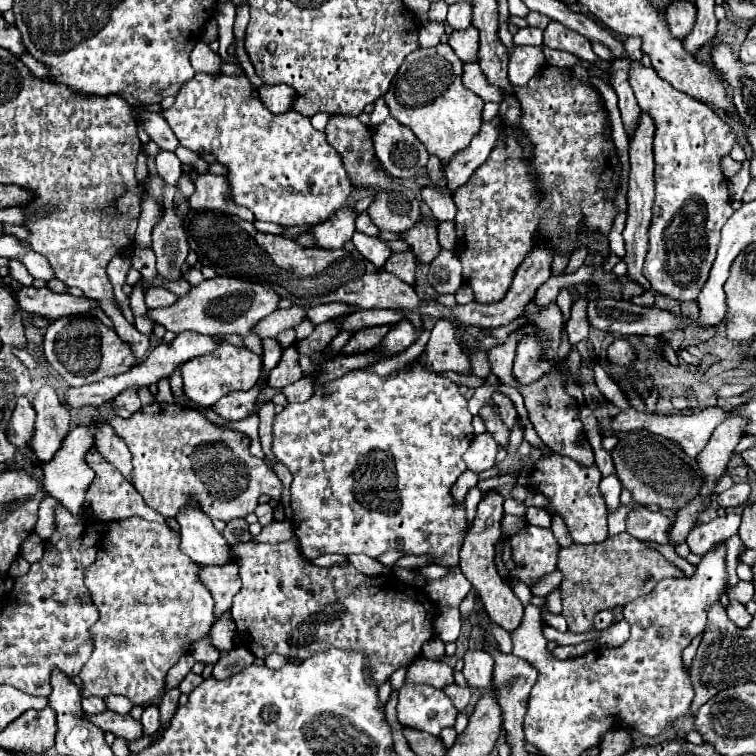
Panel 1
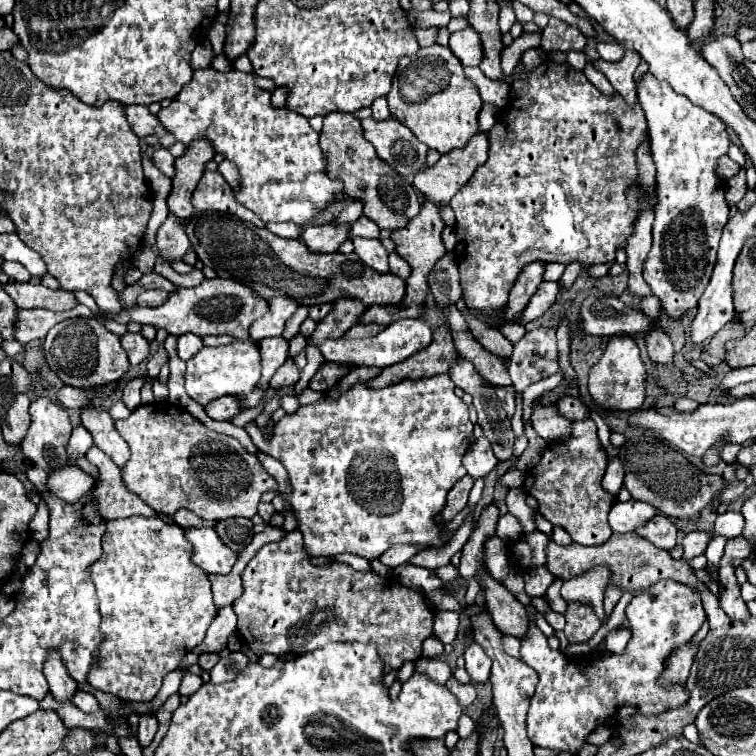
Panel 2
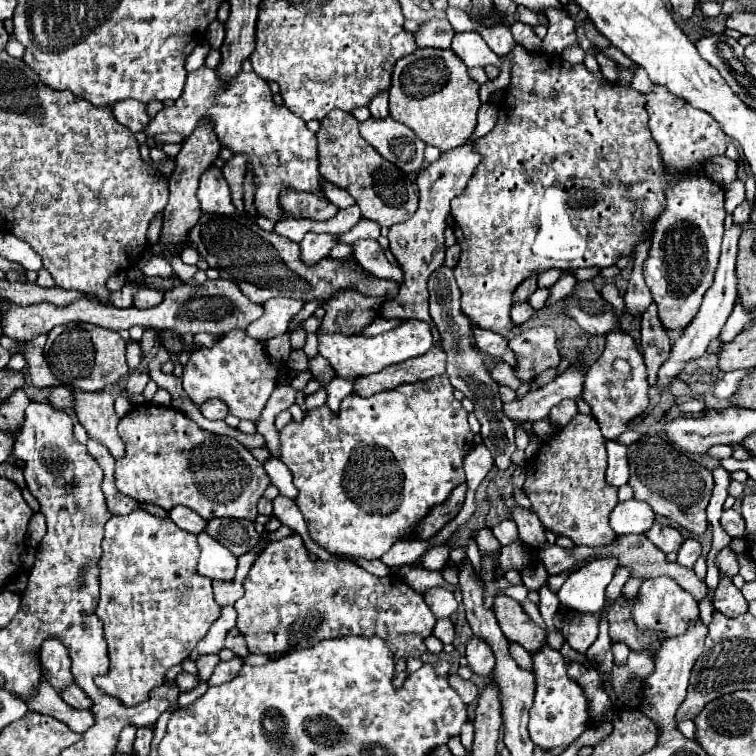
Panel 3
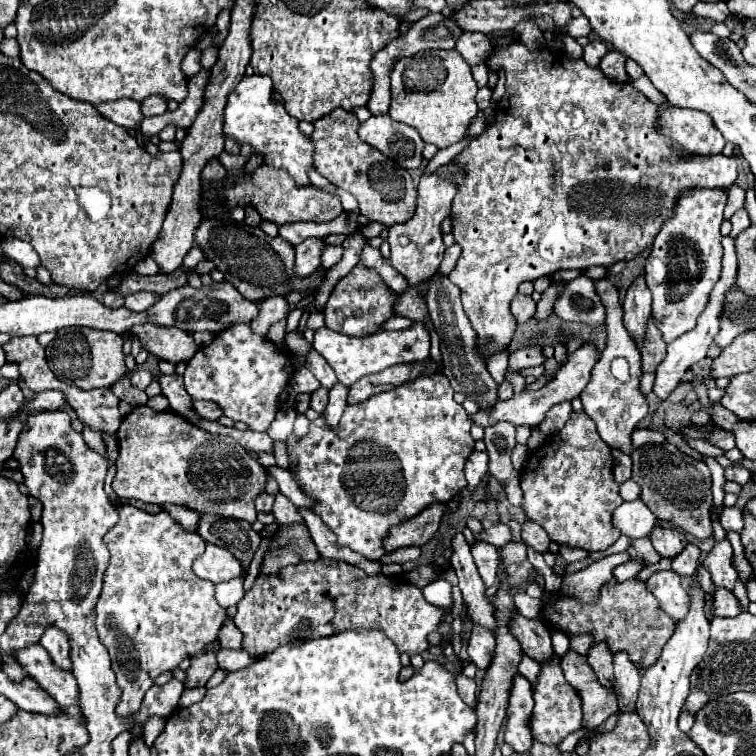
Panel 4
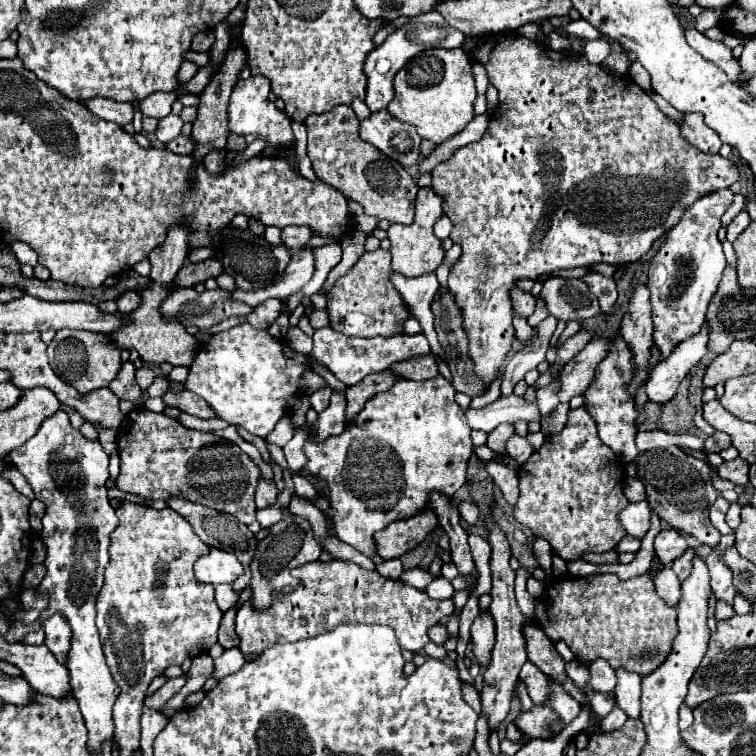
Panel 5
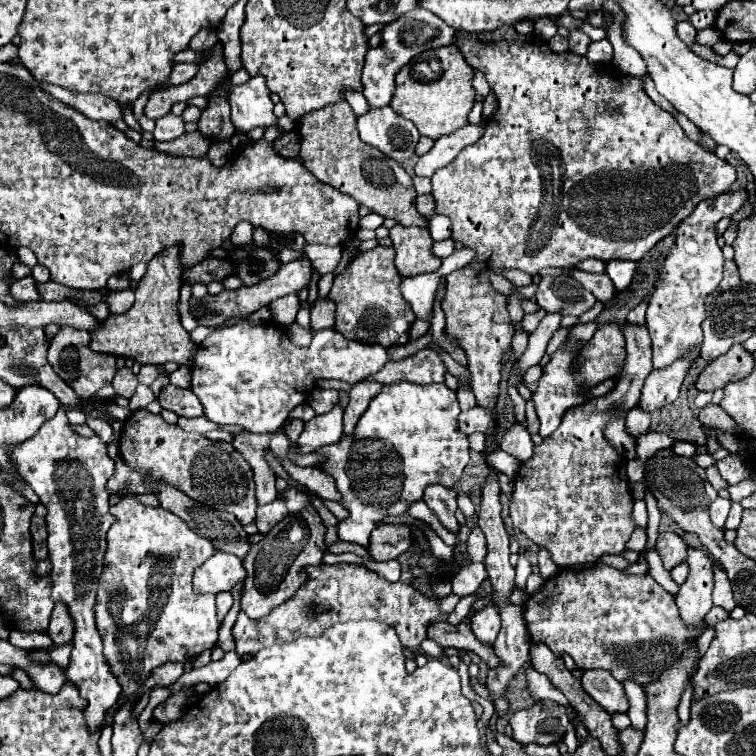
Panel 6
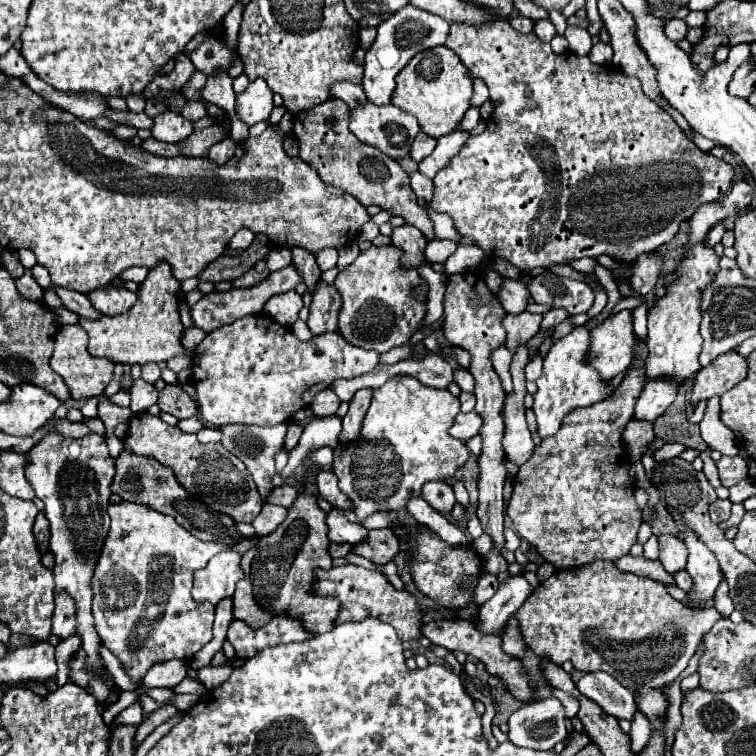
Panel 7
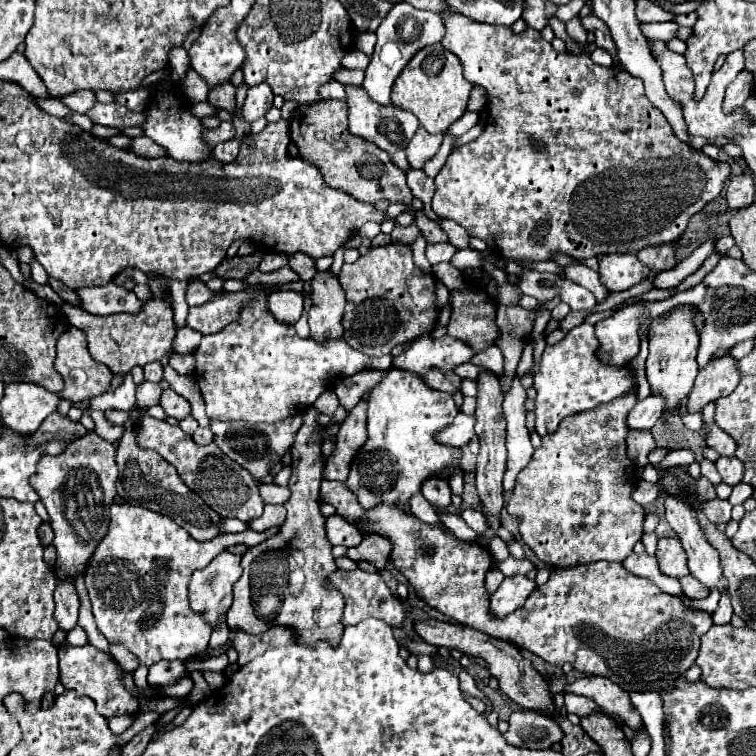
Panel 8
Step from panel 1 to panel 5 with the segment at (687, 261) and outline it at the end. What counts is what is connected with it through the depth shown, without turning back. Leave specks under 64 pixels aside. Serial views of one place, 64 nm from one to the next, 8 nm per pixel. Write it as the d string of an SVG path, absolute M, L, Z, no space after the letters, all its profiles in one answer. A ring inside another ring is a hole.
M684 114L684 122L680 124L680 130L682 130L682 136L692 144L696 146L698 150L702 152L710 152L710 154L716 154L722 146L720 138L716 132L712 132L700 114ZM718 190L698 198L682 216L682 220L666 232L666 242L658 250L648 272L648 290L654 322L654 346L658 346L660 360L672 354L676 344L696 336L704 324L704 314L712 294L718 288L722 270L726 266L722 244L718 242L720 218L732 204L730 190Z

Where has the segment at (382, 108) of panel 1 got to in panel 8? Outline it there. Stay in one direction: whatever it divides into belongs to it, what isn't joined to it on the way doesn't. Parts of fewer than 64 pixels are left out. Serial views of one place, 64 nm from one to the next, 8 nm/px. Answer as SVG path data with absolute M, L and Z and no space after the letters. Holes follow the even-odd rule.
M406 2L394 4L394 8L388 12L388 16L382 20L382 24L376 30L378 42L374 56L366 68L366 78L364 78L364 90L376 100L378 104L392 104L390 100L390 90L402 68L410 62L410 58L422 50L428 44L436 44L444 36L444 22L440 14L428 12L428 10L416 10L414 6L408 6Z

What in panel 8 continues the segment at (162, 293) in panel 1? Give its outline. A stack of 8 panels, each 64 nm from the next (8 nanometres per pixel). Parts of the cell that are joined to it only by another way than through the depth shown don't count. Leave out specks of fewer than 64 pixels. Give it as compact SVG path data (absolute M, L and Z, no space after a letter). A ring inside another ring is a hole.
M114 282L104 286L88 286L76 290L80 308L96 314L96 316L110 316L110 314L138 314L142 310L142 302L136 298L134 292L128 292Z

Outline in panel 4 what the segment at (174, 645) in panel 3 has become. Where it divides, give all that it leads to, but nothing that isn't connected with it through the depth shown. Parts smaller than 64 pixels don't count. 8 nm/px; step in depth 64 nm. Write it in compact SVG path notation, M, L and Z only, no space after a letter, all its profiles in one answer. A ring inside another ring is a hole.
M132 504L118 508L118 524L104 536L104 542L110 550L110 566L104 574L102 594L96 604L96 630L100 642L106 646L116 682L122 690L116 707L120 718L132 718L144 700L146 690L154 684L162 672L176 668L184 658L192 658L204 650L210 642L218 638L218 630L224 624L226 610L214 598L214 584L200 580L192 572L192 562L198 554L204 552L204 540L178 524L168 512L160 510L148 514Z

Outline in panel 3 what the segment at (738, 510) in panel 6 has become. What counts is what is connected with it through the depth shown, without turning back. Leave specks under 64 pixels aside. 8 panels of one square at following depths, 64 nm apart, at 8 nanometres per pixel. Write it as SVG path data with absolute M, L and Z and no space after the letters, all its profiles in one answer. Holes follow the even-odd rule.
M724 510L722 512L722 528L732 536L732 538L742 538L746 534L746 524L740 512L736 510Z

